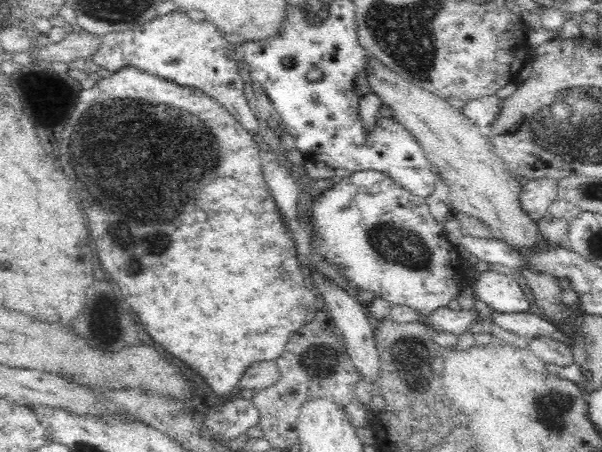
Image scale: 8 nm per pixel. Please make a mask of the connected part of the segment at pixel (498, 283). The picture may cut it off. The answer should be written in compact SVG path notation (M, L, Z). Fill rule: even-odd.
M489 268L477 274L474 292L478 300L499 313L527 312L531 295L516 279Z

